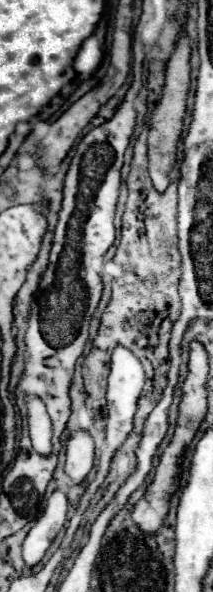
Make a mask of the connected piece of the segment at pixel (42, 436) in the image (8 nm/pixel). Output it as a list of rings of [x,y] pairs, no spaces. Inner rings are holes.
[[[29,399],[27,411],[33,447],[39,455],[47,457],[51,453],[51,419],[47,415],[47,409],[43,407],[43,403],[39,403],[39,399]]]

